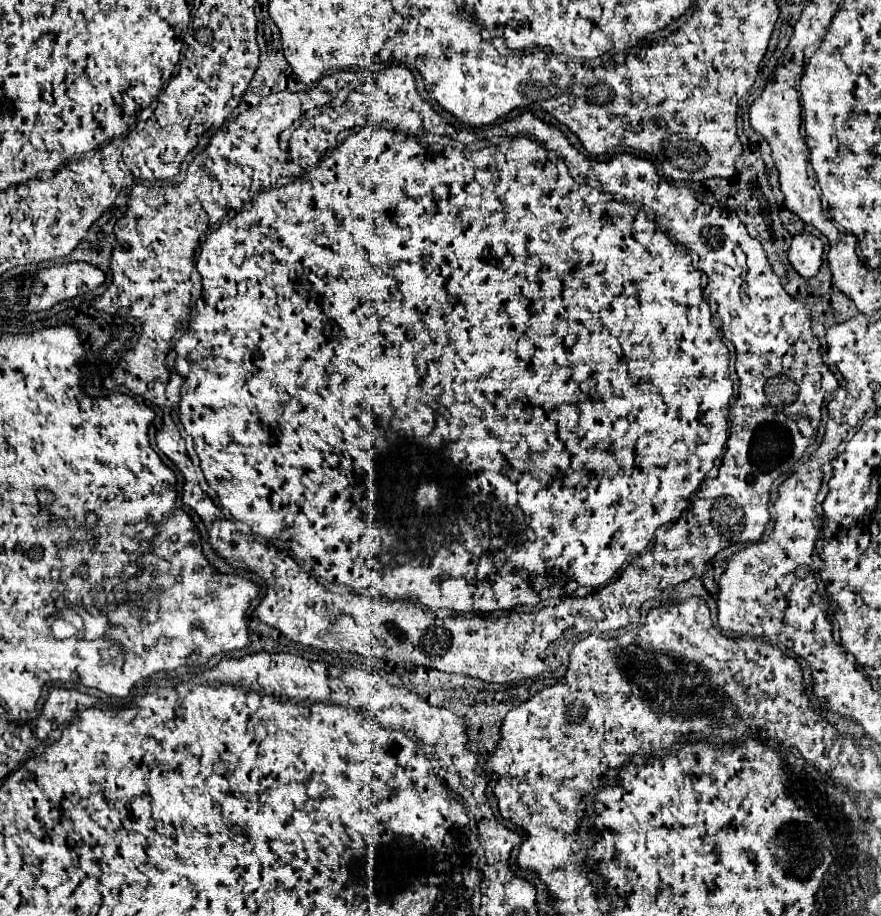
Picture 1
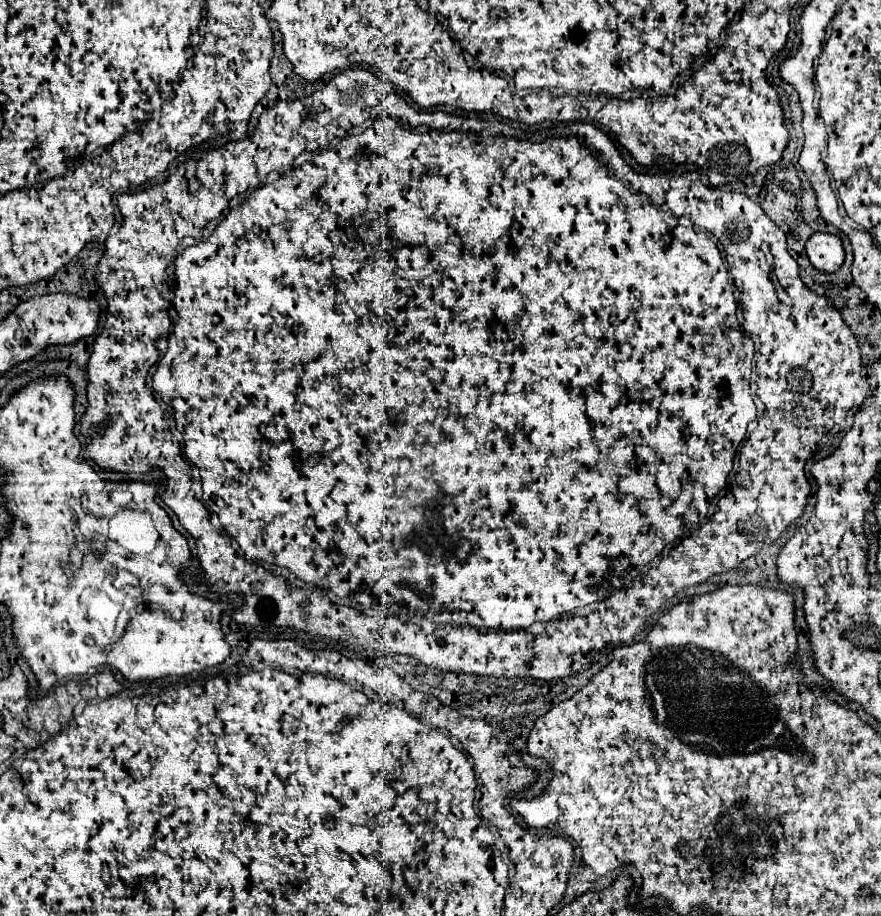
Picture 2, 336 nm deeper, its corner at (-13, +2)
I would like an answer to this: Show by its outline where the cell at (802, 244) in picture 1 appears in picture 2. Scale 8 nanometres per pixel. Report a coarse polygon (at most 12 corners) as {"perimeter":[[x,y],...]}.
{"perimeter":[[813,233],[805,243],[811,265],[837,271],[845,259],[841,239]]}

